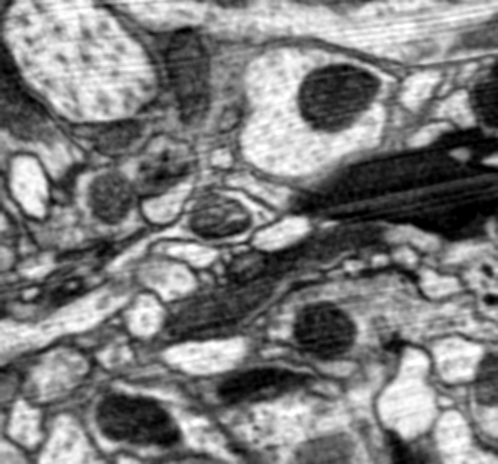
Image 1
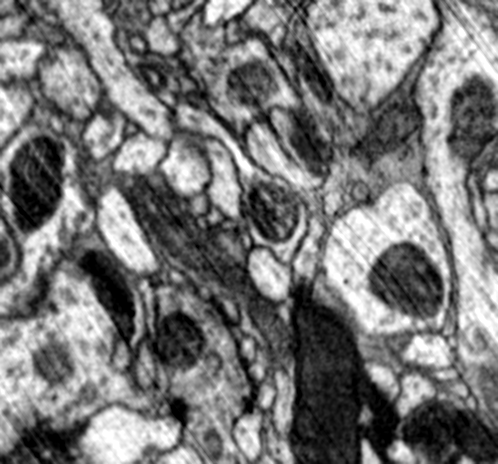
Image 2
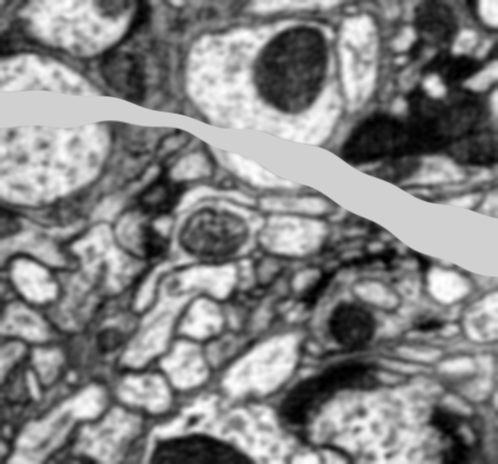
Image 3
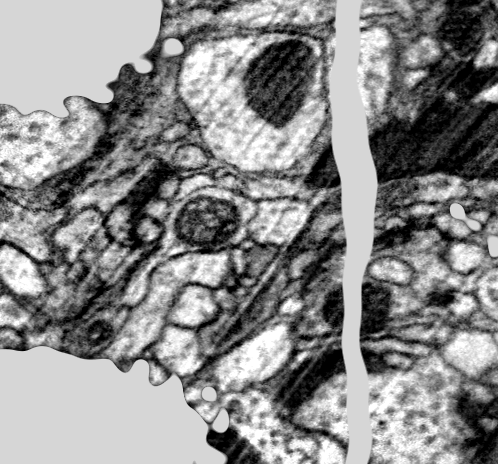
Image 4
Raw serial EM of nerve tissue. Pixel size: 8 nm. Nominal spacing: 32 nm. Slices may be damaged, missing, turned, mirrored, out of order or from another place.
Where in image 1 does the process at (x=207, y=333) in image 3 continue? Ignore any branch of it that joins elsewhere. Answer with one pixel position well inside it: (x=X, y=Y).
(x=170, y=279)

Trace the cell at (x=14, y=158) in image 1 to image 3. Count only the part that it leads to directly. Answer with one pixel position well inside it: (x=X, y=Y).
(x=33, y=280)

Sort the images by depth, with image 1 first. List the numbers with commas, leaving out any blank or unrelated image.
1, 2, 4, 3

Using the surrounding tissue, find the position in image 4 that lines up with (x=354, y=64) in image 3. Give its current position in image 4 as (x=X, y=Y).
(x=365, y=80)

